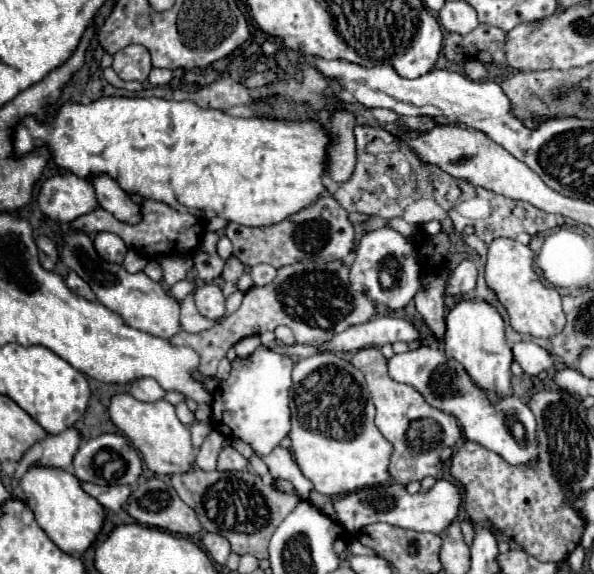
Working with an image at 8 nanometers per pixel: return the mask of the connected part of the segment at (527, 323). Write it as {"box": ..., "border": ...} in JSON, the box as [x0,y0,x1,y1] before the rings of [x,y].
{"box":[486,237,566,337],"border":[[[498,237],[488,247],[488,261],[486,261],[486,283],[498,295],[500,303],[506,307],[510,315],[510,325],[530,337],[554,337],[562,333],[566,325],[566,317],[562,311],[562,297],[554,287],[546,287],[536,271],[532,269],[534,253],[528,245],[522,245],[514,239]]]}

